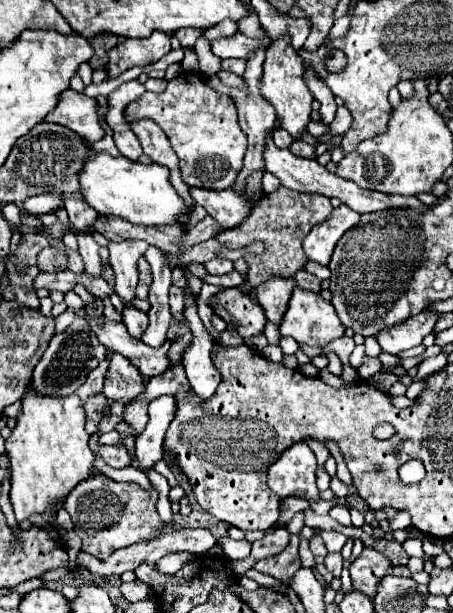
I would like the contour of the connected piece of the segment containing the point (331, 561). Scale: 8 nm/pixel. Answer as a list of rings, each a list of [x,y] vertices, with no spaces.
[[[334,552],[334,554],[328,554],[328,556],[326,556],[326,562],[324,562],[324,564],[326,564],[326,568],[334,574],[334,578],[340,578],[342,562],[344,562],[344,560],[342,560],[342,556],[340,556],[338,552]]]

